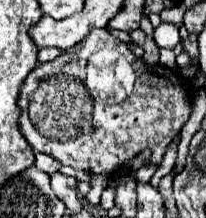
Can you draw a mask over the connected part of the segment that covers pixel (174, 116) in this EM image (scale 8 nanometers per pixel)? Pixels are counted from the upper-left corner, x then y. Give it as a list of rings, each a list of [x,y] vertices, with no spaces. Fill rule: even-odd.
[[[93,29],[84,41],[80,41],[80,57],[90,57],[94,49],[118,49],[118,53],[122,53],[122,57],[126,57],[126,61],[134,65],[134,77],[138,77],[140,85],[138,89],[134,89],[134,93],[140,93],[140,97],[132,101],[130,97],[126,97],[122,105],[92,103],[92,109],[84,109],[84,105],[80,103],[80,107],[76,105],[52,109],[50,101],[92,101],[92,99],[76,77],[50,77],[42,81],[42,85],[32,93],[32,97],[20,93],[18,105],[22,105],[22,125],[20,125],[22,135],[30,141],[34,151],[48,153],[62,165],[70,165],[74,169],[90,169],[92,173],[110,173],[118,165],[134,159],[138,153],[146,149],[152,151],[152,157],[148,161],[160,163],[168,143],[180,133],[182,125],[190,117],[190,97],[184,91],[180,75],[161,65],[156,67],[156,75],[150,75],[149,65],[136,55],[132,55],[127,44],[116,39],[106,29]],[[142,83],[146,85],[142,87]]]

